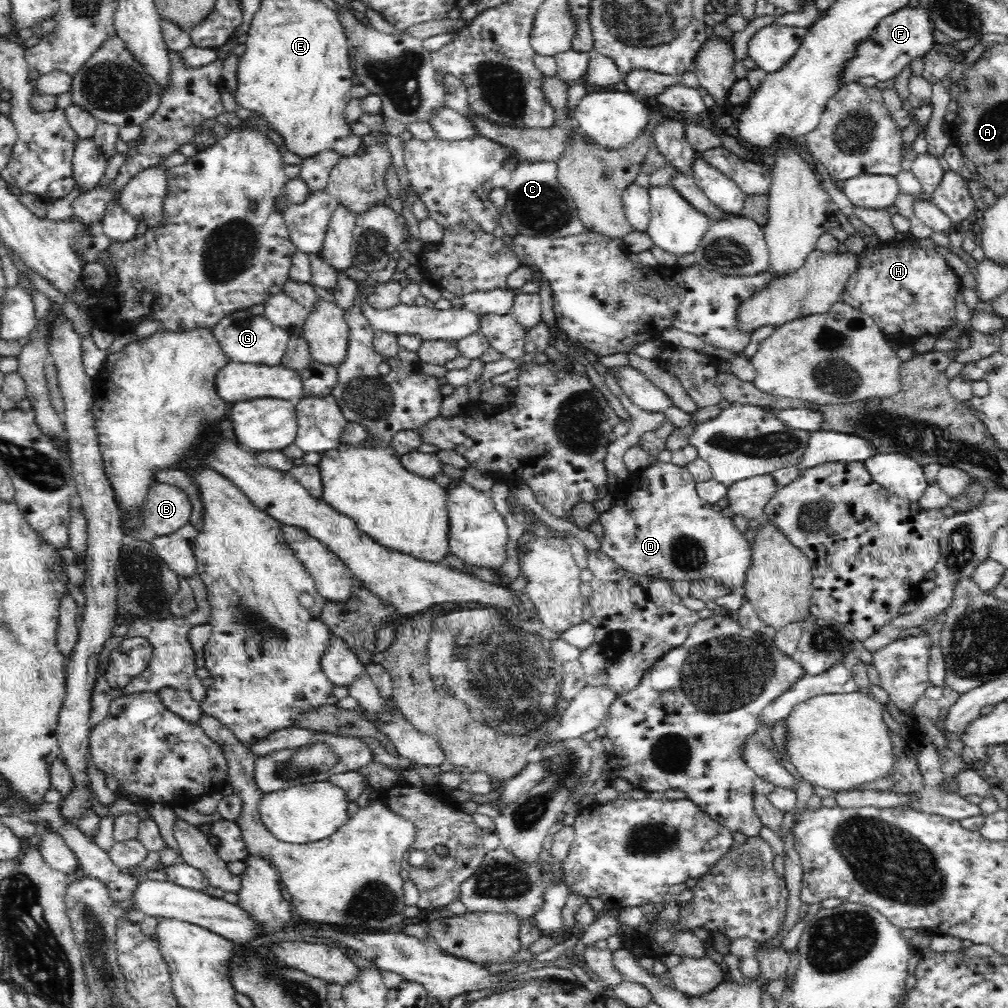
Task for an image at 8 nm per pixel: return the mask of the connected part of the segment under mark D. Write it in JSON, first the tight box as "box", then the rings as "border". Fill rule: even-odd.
{"box":[599,460,752,591],"border":[[[656,460],[651,466],[631,475],[614,497],[612,507],[599,513],[604,532],[600,537],[600,548],[624,571],[640,576],[670,580],[700,580],[710,577],[730,589],[738,591],[746,582],[746,571],[750,568],[752,547],[732,522],[724,517],[715,504],[706,502],[697,494],[697,483],[687,467]]]}

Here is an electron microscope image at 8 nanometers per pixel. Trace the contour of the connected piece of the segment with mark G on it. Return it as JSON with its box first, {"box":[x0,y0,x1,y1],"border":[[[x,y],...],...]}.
{"box":[210,309,290,366],"border":[[[248,309],[232,311],[210,328],[229,362],[279,366],[287,350],[290,333],[275,327],[264,315],[254,315]]]}

